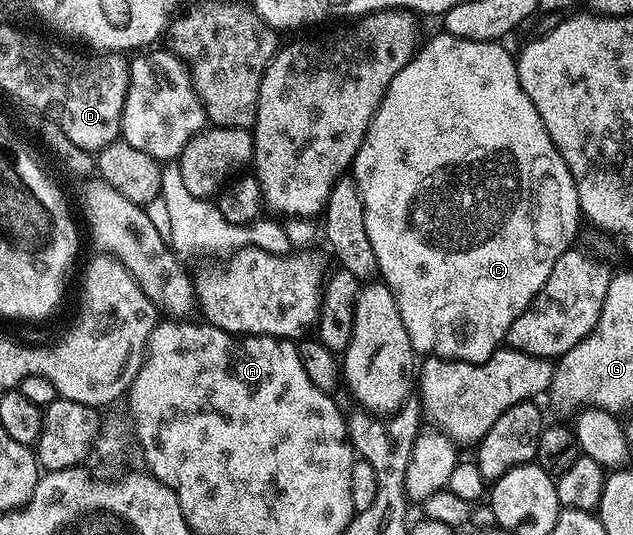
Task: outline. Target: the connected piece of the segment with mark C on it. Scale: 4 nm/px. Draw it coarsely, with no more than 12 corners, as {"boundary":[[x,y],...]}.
{"boundary":[[438,31],[352,180],[415,354],[479,365],[571,248],[515,54]]}

